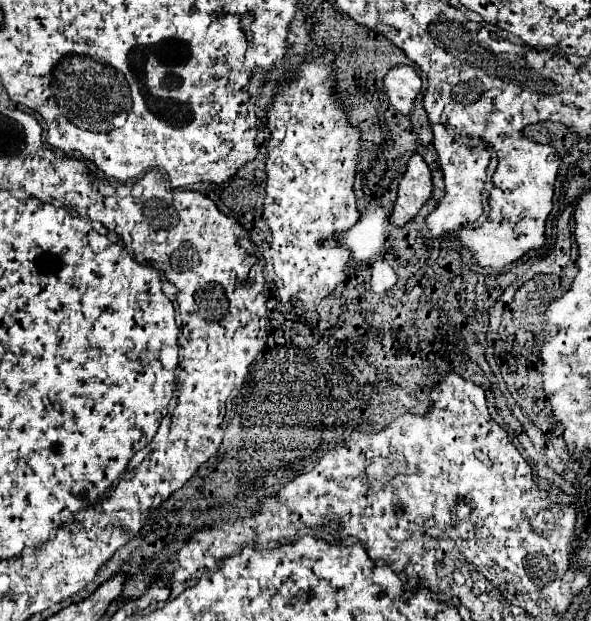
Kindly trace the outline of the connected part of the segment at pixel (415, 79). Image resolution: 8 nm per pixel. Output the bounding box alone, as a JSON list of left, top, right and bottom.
[385,66,421,116]

